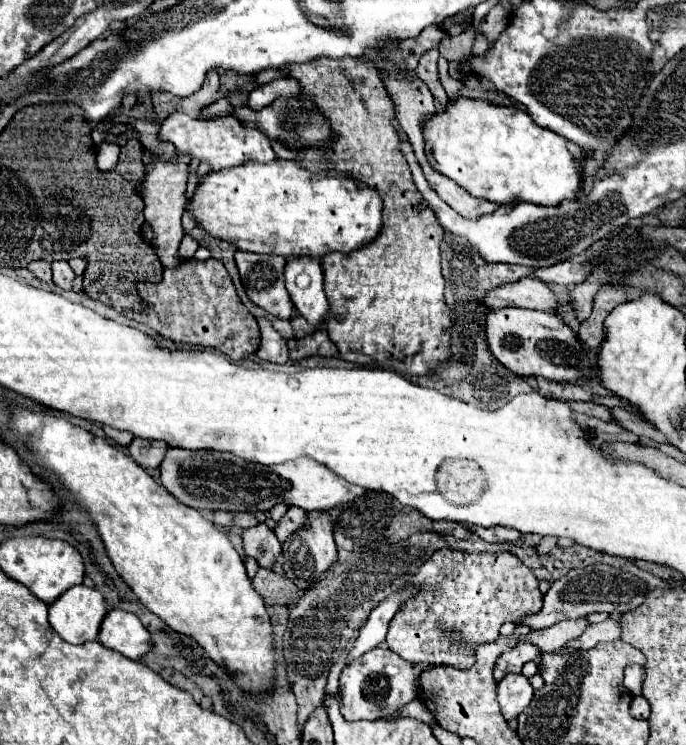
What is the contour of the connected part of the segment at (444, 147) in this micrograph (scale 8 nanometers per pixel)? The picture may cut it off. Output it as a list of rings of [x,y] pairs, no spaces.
[[[455,99],[433,119],[425,119],[425,155],[437,173],[453,179],[475,197],[505,205],[527,201],[537,205],[559,205],[563,199],[575,199],[581,187],[581,169],[569,153],[565,139],[551,129],[539,127],[533,119],[515,107],[499,107],[483,99]]]

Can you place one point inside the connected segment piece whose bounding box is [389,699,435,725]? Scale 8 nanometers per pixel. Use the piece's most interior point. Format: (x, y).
(416, 709)

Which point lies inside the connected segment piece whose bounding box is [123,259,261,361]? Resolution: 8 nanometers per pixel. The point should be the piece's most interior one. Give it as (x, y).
(195, 304)

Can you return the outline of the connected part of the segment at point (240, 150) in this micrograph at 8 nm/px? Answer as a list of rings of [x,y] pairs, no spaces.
[[[173,113],[165,119],[159,137],[171,141],[179,153],[189,153],[193,159],[211,163],[211,171],[235,167],[245,161],[269,163],[269,161],[277,159],[267,135],[263,135],[255,129],[243,127],[239,123],[239,119],[235,119],[233,115],[225,115],[219,119],[211,119],[211,121],[201,121],[201,119],[193,119],[193,117],[185,115],[185,113]]]

